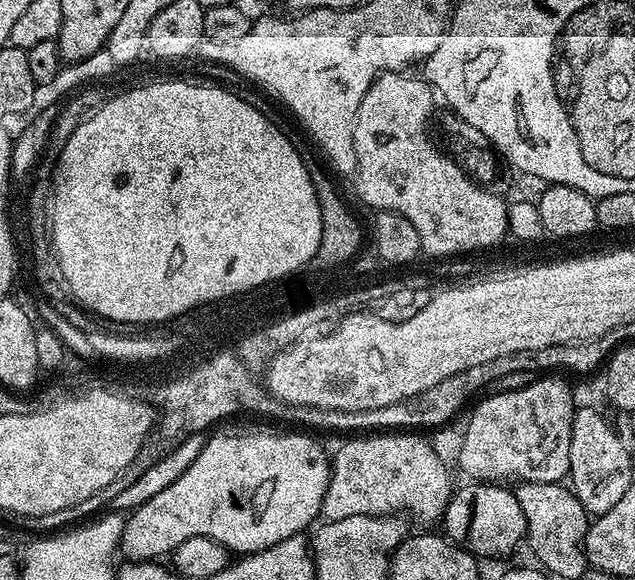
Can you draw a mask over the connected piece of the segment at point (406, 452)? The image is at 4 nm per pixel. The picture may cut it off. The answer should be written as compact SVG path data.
M360 433L345 438L348 440L330 459L332 476L322 501L323 518L342 521L346 517L403 513L416 523L439 524L452 500L454 486L439 453L420 435L423 434Z

